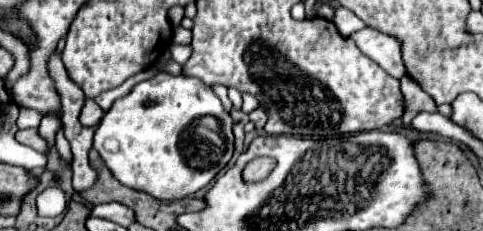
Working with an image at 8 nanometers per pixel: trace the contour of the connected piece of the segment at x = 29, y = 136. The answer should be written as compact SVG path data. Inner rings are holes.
M18 130L16 132L16 140L20 144L26 144L38 152L44 152L46 150L46 142L38 136L38 130Z

